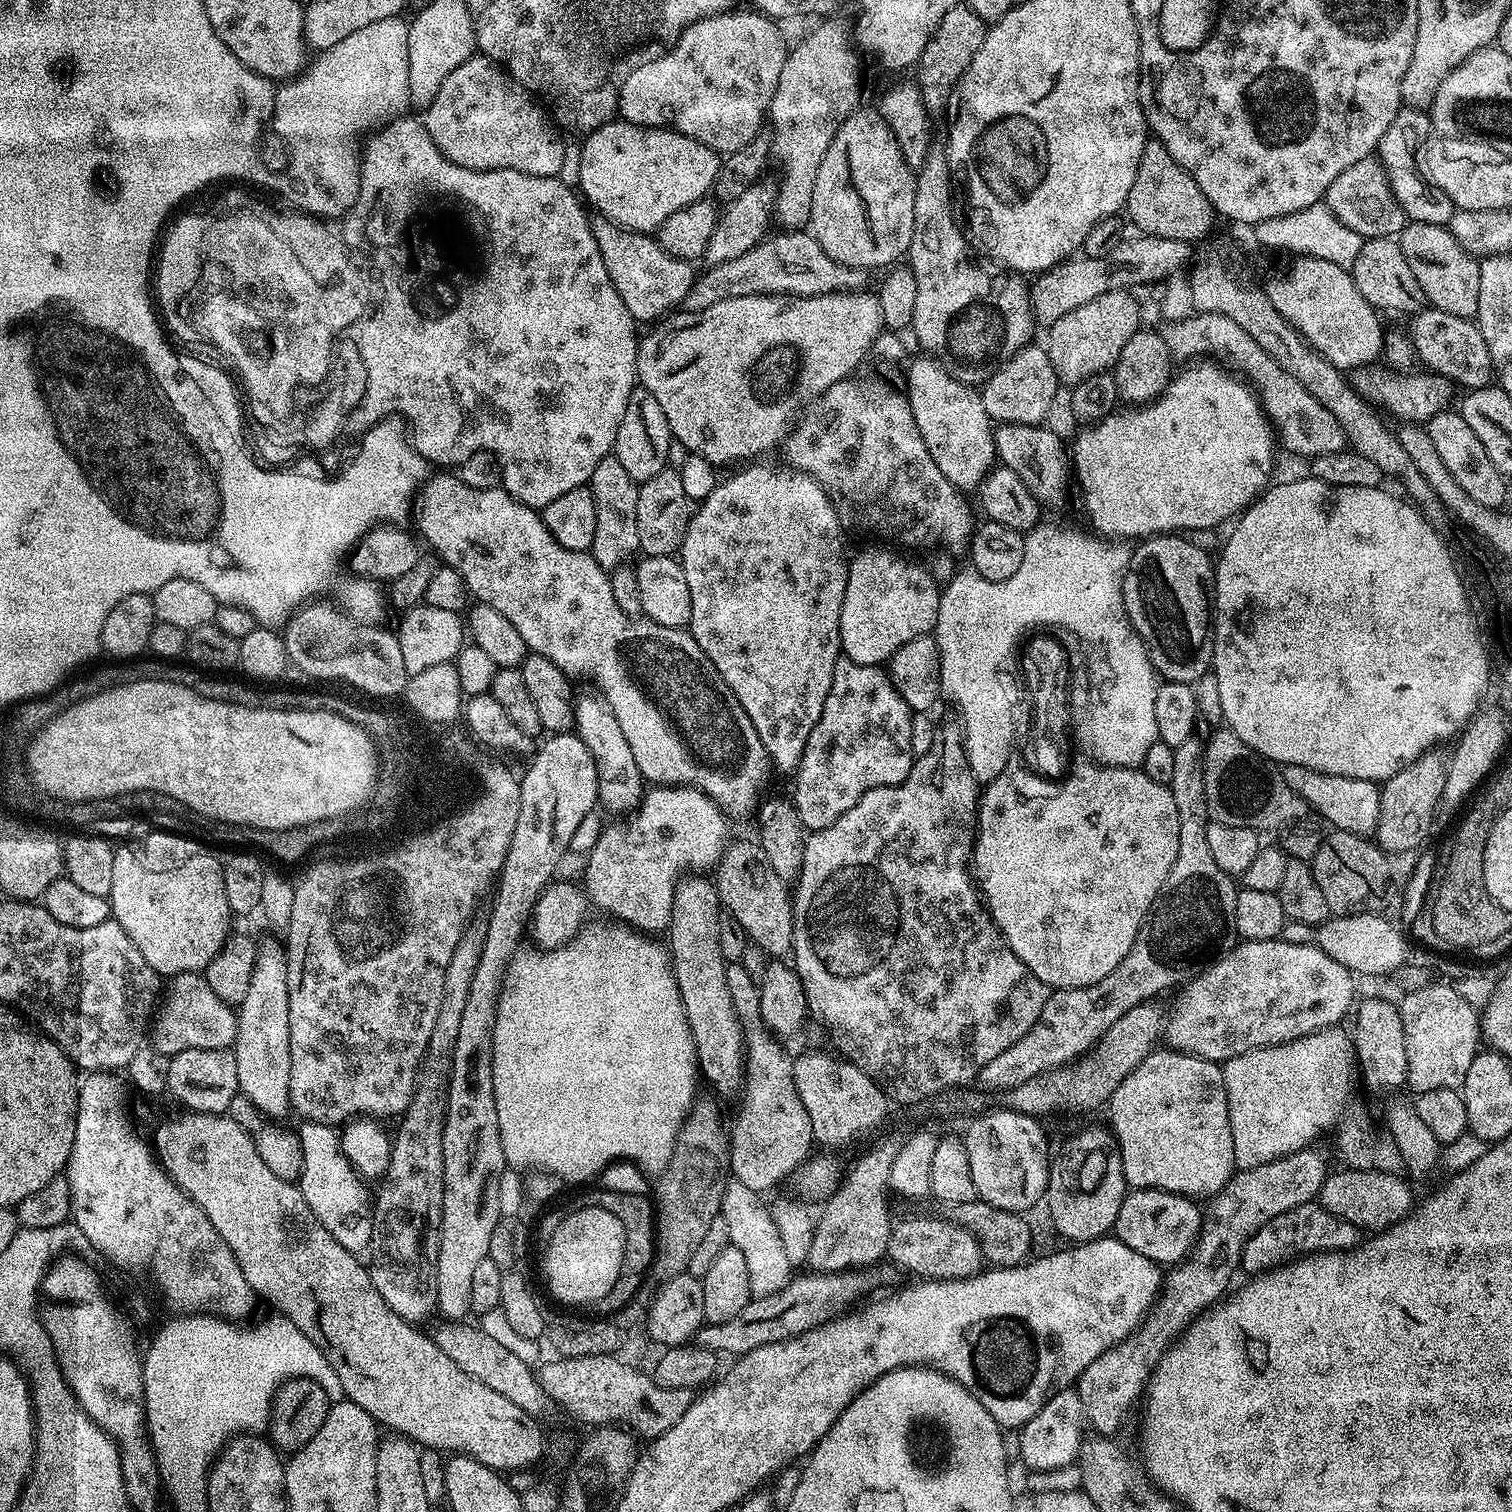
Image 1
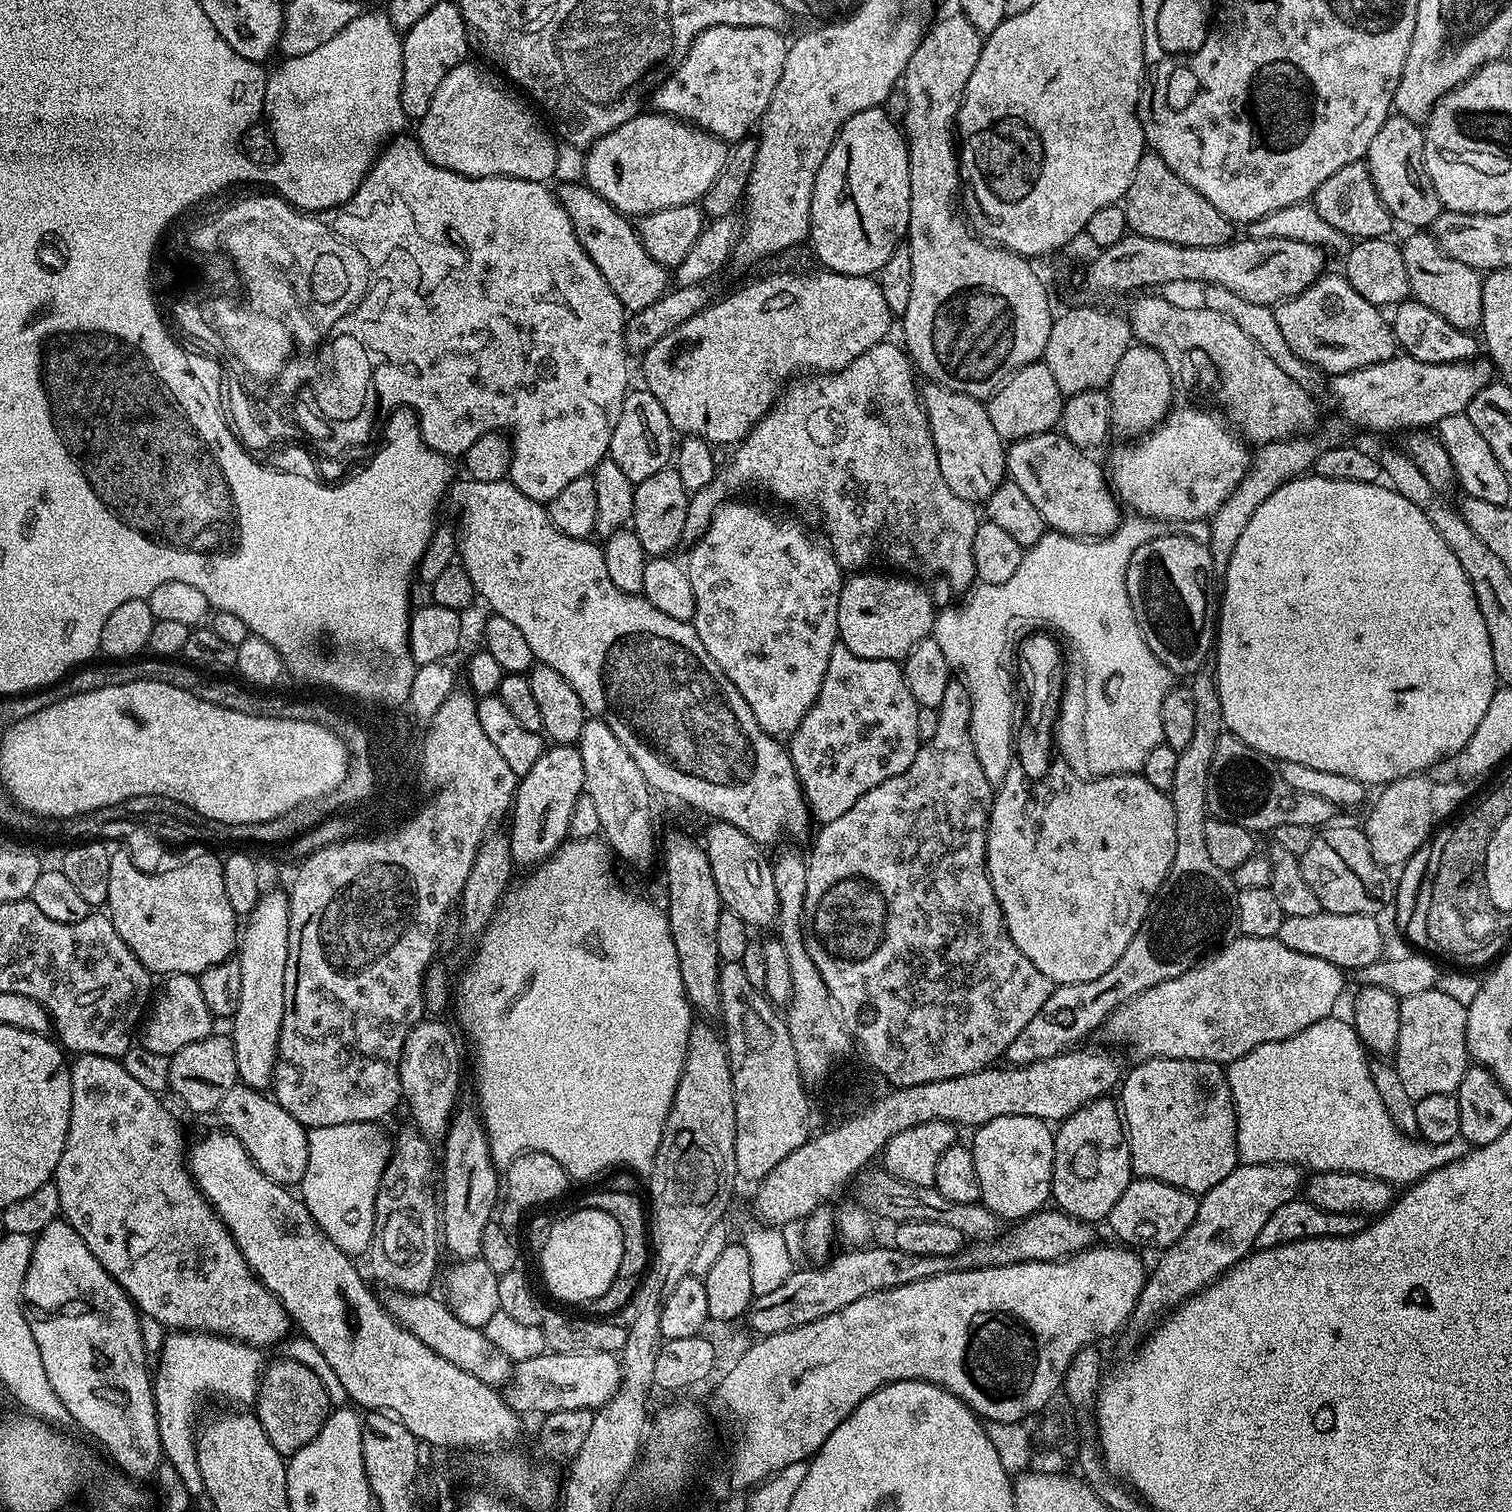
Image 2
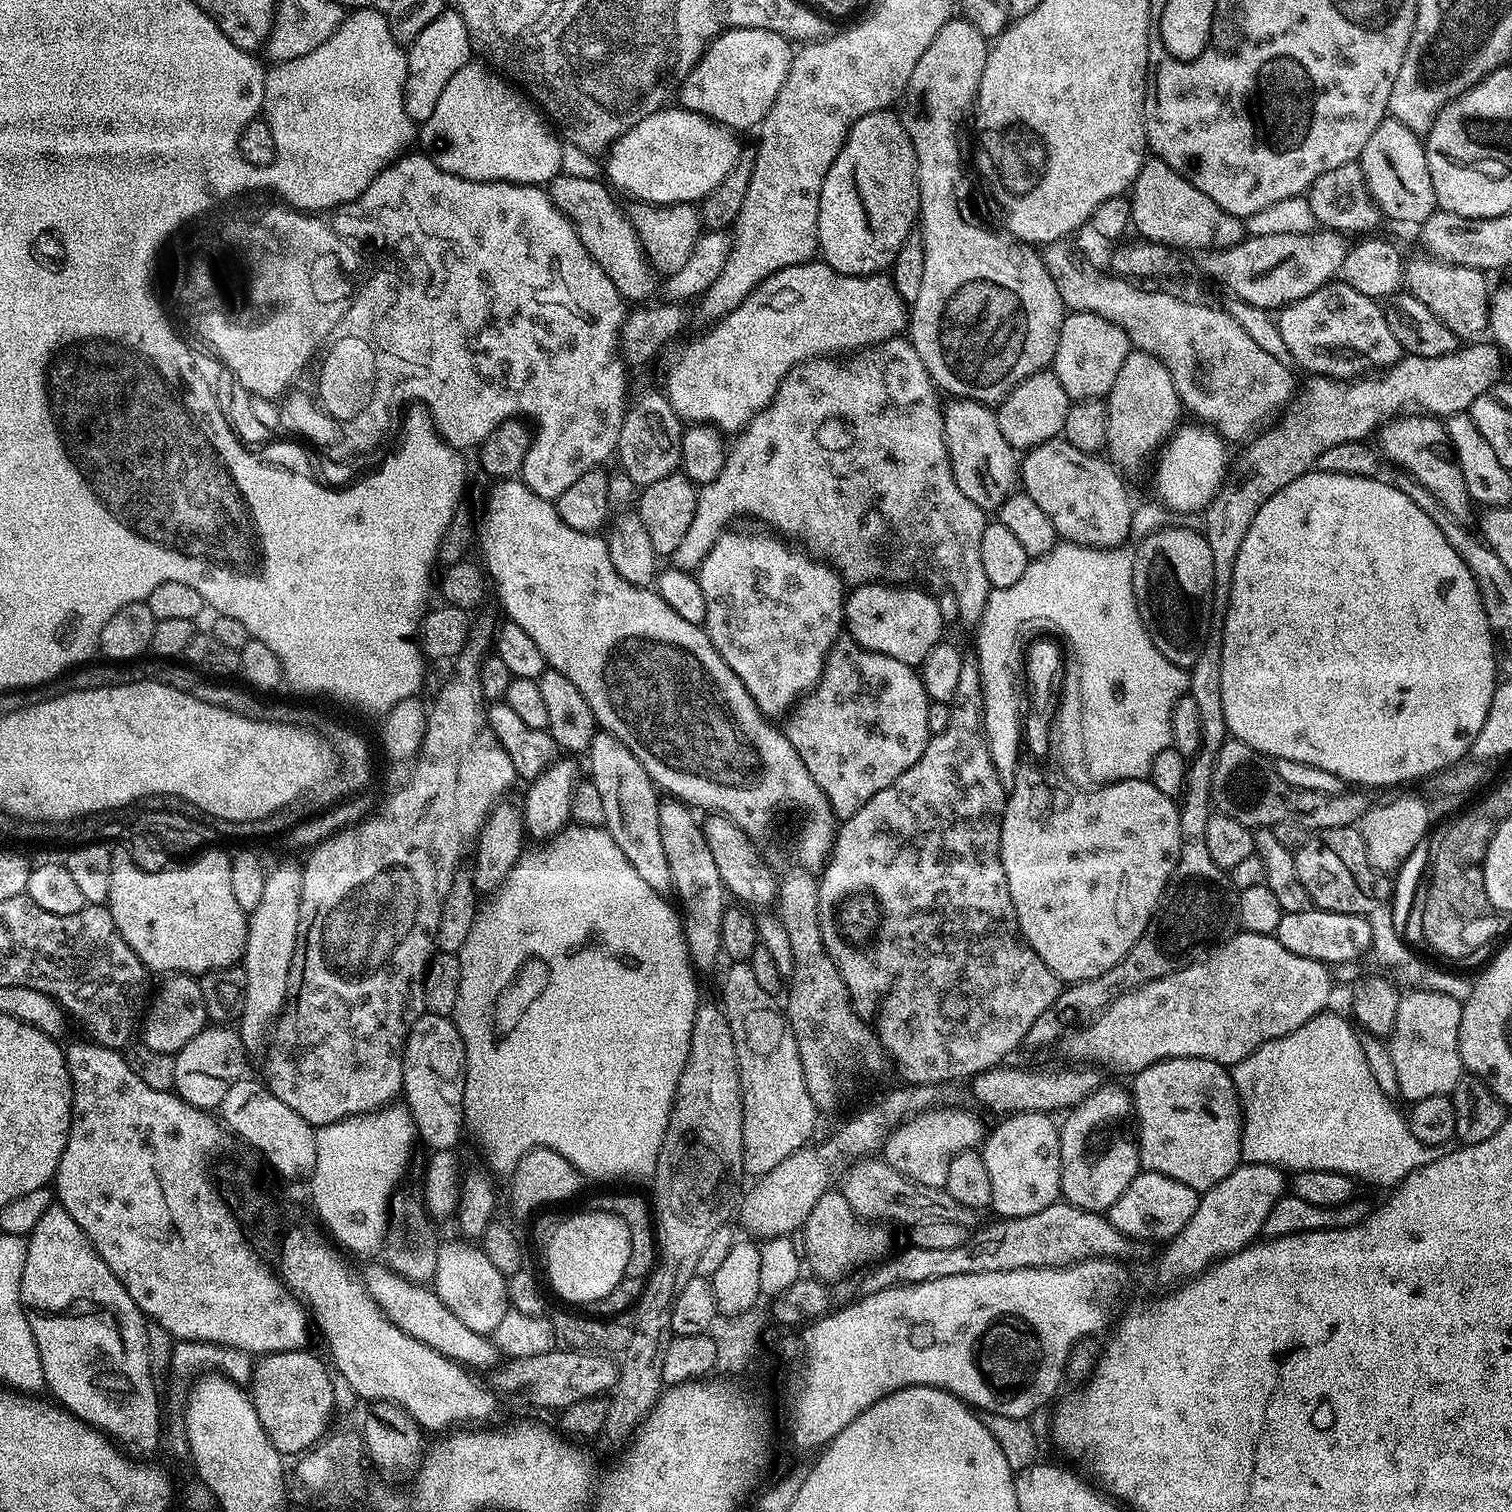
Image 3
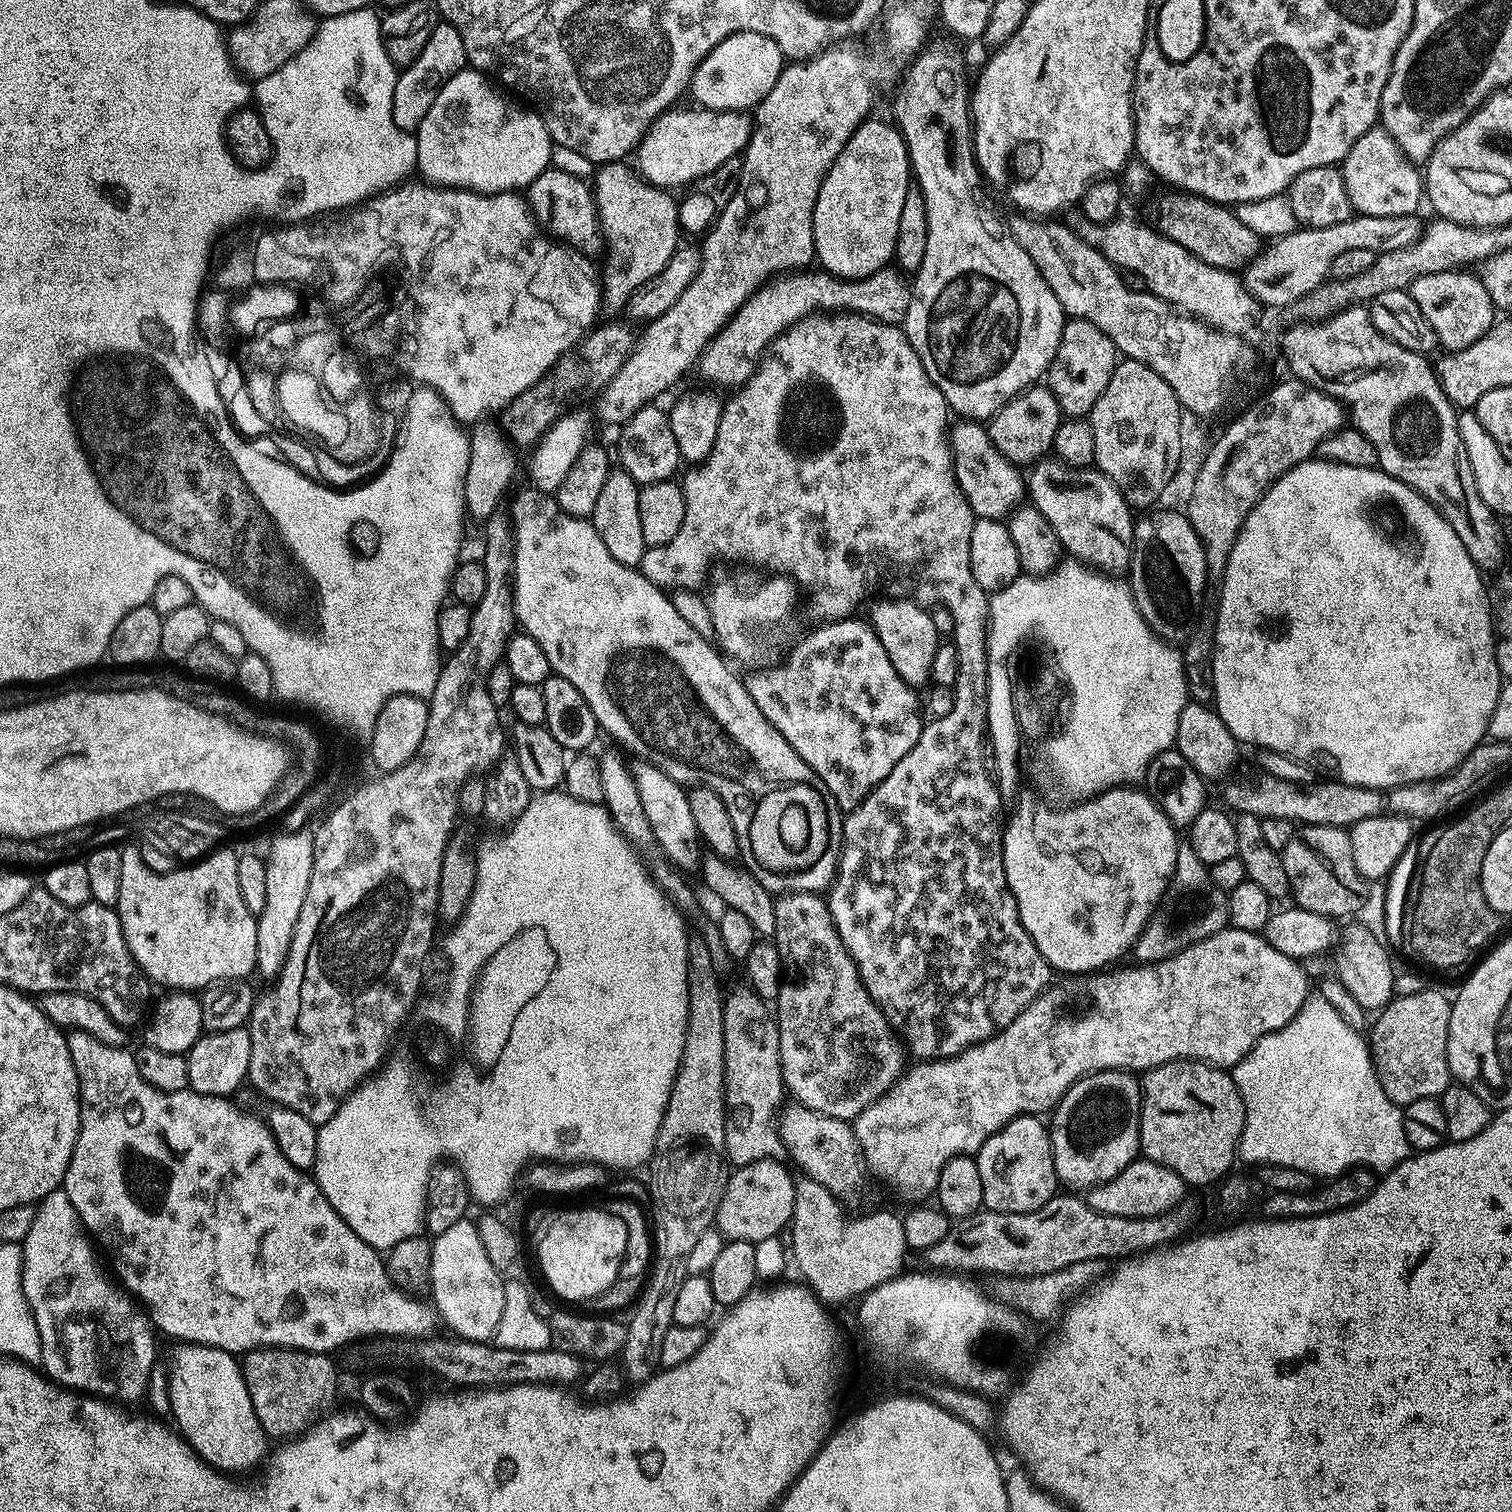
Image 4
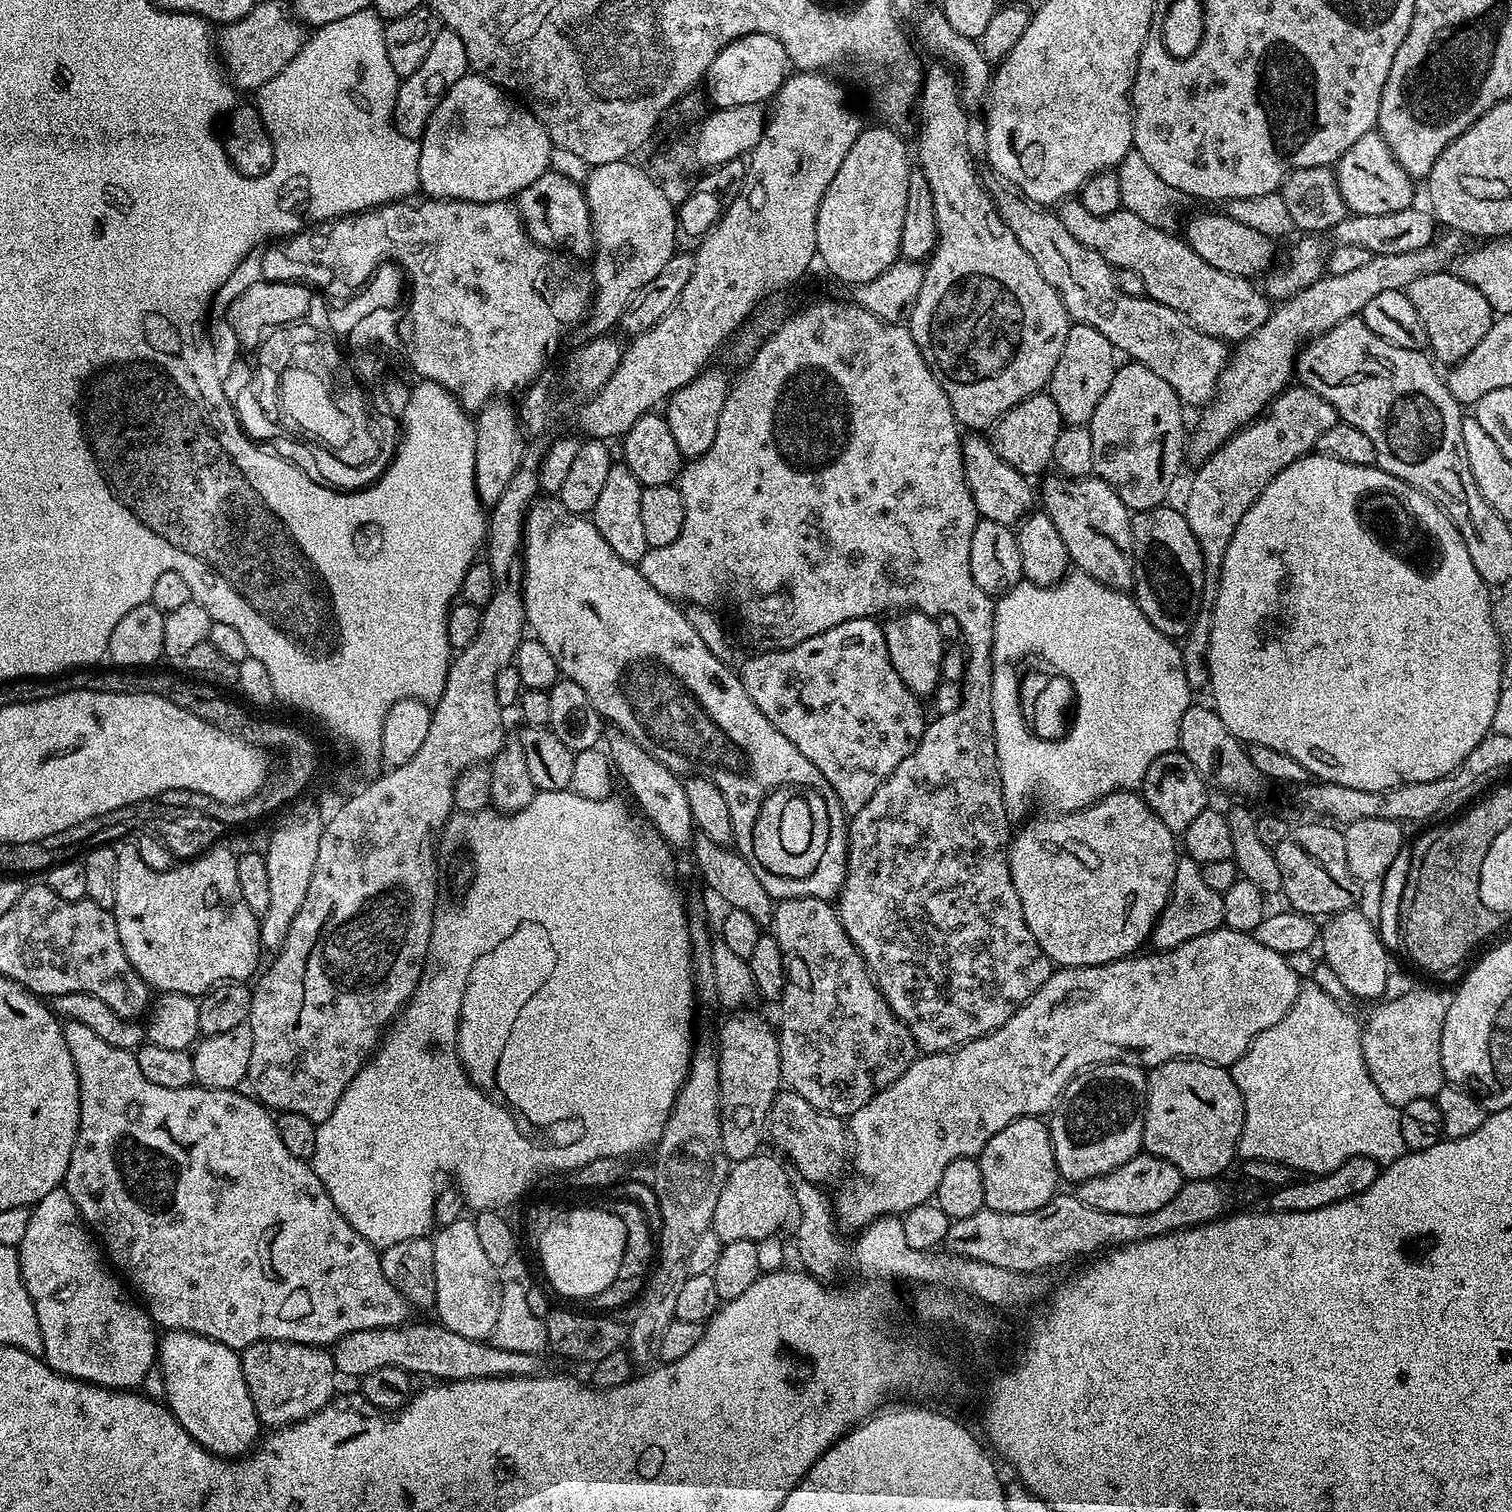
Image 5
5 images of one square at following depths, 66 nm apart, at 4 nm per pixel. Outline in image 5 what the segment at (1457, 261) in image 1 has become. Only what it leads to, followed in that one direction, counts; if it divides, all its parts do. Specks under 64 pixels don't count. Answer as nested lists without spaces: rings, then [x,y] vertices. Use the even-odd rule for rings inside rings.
[[[1451,271],[1431,272],[1422,278],[1414,278],[1406,291],[1410,302],[1414,302],[1414,310],[1418,310],[1418,318],[1422,318],[1426,326],[1431,355],[1441,365],[1444,363],[1444,366],[1451,366],[1466,358],[1466,354],[1470,354],[1470,350],[1474,350],[1474,346],[1478,346],[1478,342],[1482,342],[1490,330],[1494,319],[1490,302],[1482,290],[1458,278]]]

